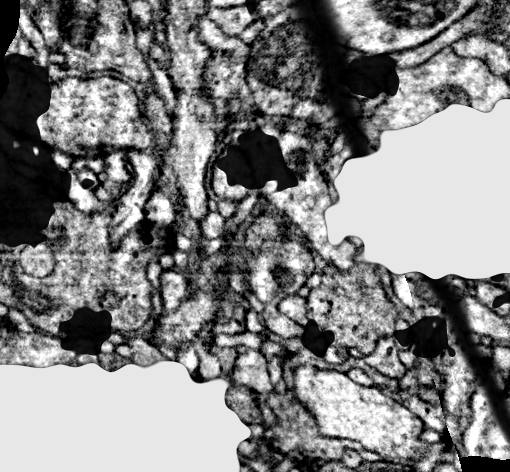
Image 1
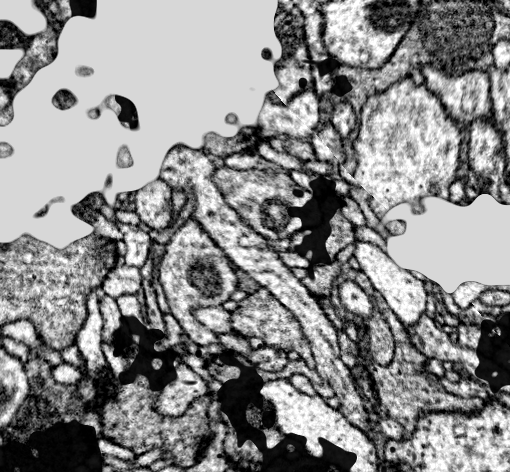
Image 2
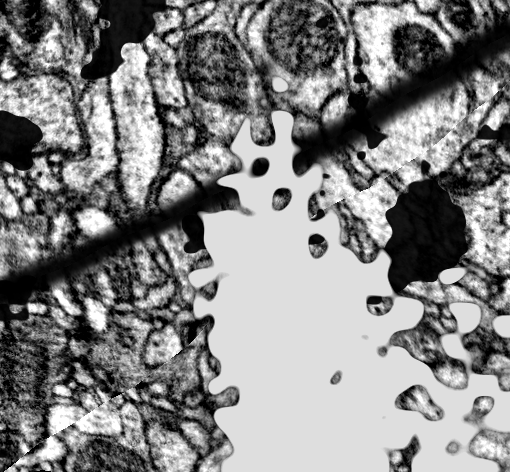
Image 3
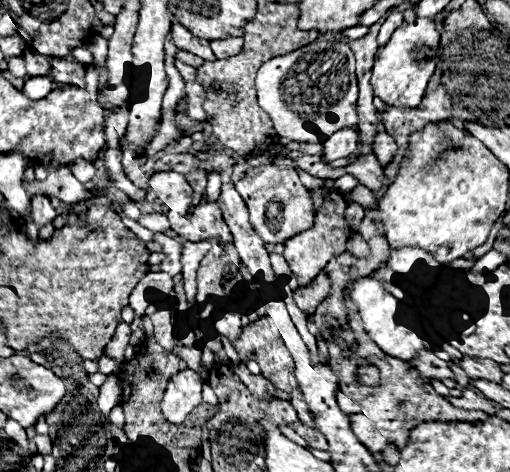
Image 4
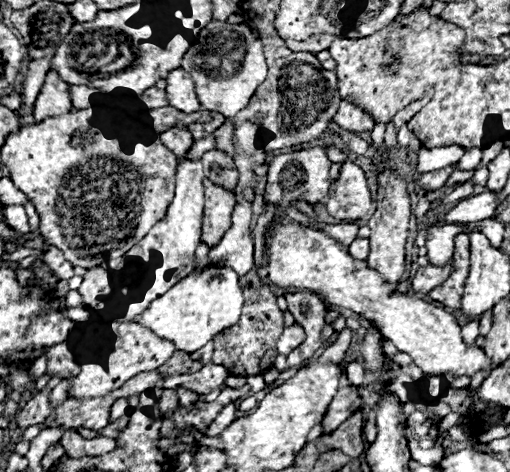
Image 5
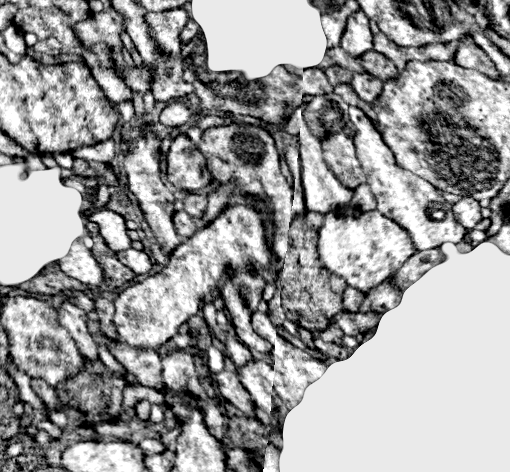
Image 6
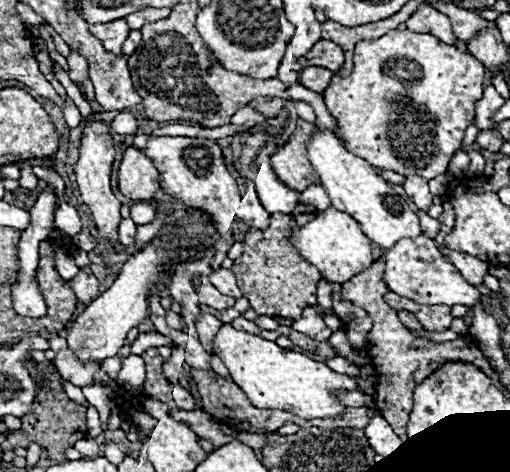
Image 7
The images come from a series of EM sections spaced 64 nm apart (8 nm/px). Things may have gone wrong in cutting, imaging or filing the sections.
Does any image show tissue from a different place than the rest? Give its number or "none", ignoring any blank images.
none

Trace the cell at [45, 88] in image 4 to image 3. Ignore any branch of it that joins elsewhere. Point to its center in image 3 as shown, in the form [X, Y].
[9, 70]

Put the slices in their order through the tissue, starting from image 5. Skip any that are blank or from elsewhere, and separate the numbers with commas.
5, 6, 7, 1, 3, 2, 4

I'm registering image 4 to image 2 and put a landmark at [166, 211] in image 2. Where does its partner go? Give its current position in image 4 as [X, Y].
[183, 201]

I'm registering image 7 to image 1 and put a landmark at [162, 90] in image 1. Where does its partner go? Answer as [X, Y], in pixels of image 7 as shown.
[60, 99]

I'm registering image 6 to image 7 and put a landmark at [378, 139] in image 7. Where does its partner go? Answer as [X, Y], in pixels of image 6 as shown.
[434, 160]

